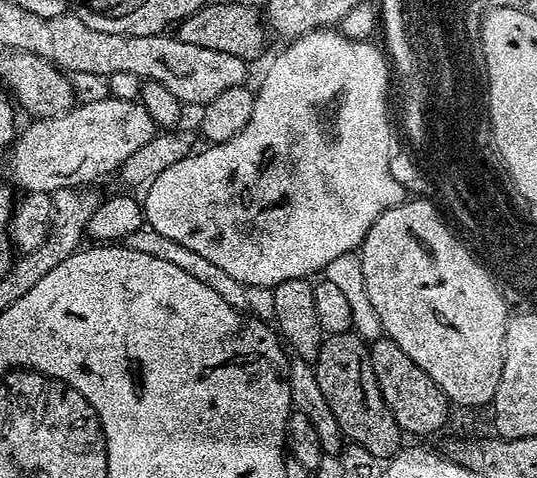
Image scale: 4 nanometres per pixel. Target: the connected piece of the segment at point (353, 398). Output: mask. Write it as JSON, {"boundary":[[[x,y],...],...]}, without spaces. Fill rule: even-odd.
{"boundary":[[[352,331],[330,335],[323,340],[314,366],[322,397],[326,397],[326,405],[330,405],[330,413],[334,413],[345,440],[362,445],[374,457],[387,461],[402,450],[402,432],[378,389],[368,349],[369,344]]]}

